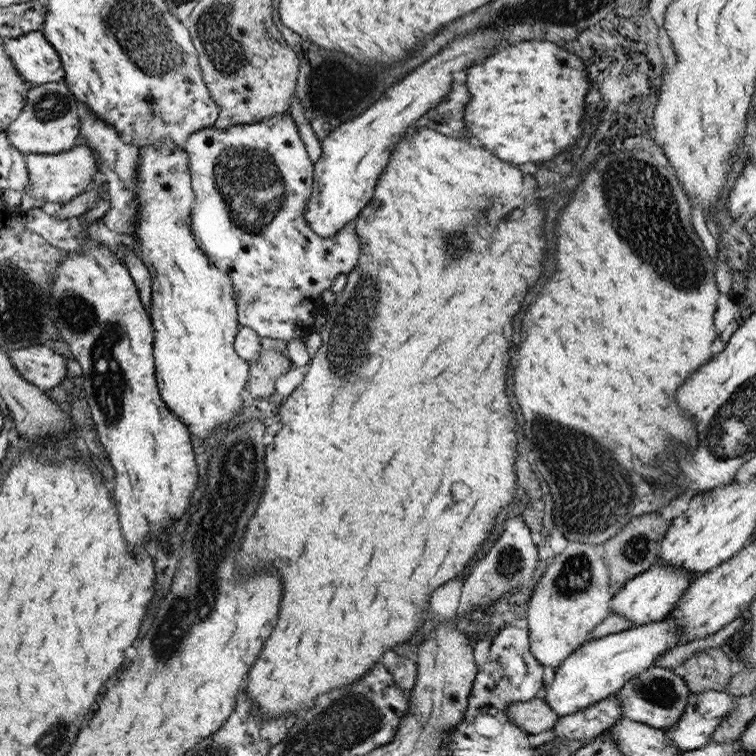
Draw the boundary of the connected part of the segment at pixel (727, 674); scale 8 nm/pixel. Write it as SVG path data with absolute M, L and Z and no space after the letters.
M706 648L686 658L680 673L691 694L723 691L733 677L731 664L722 650Z

